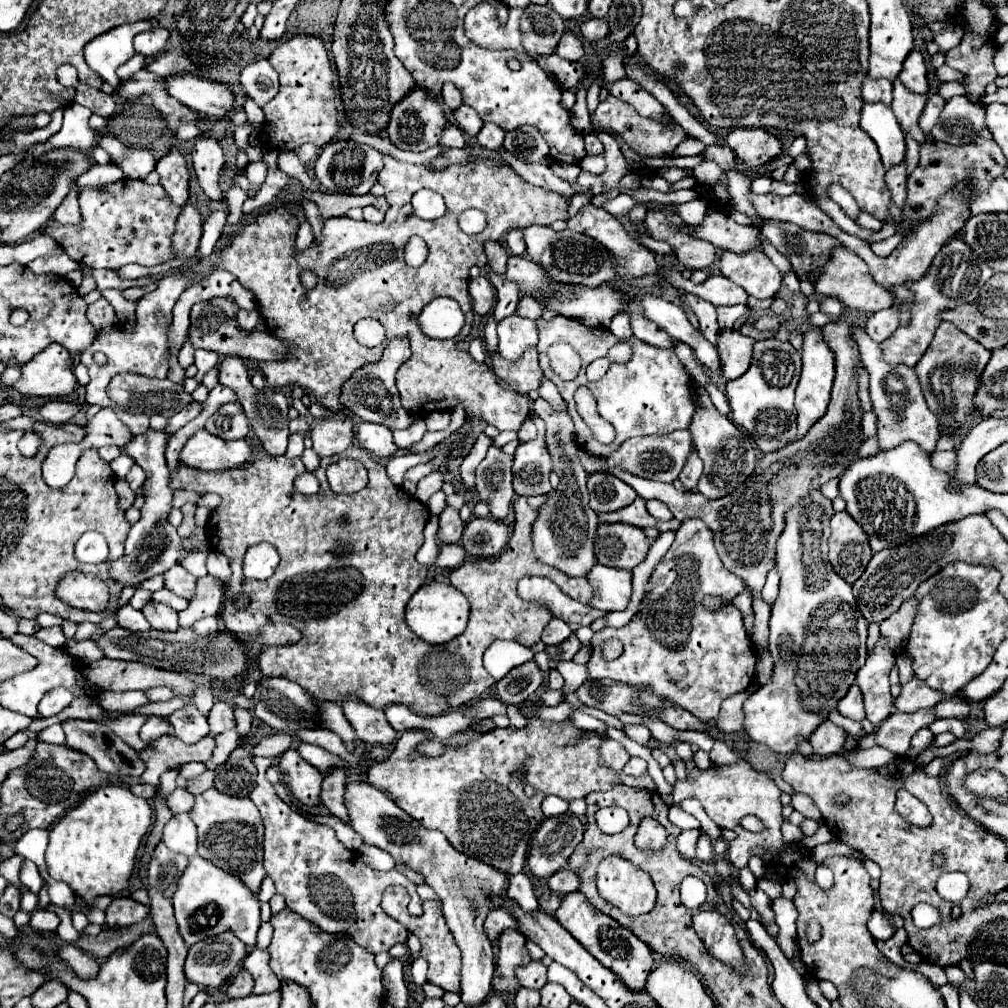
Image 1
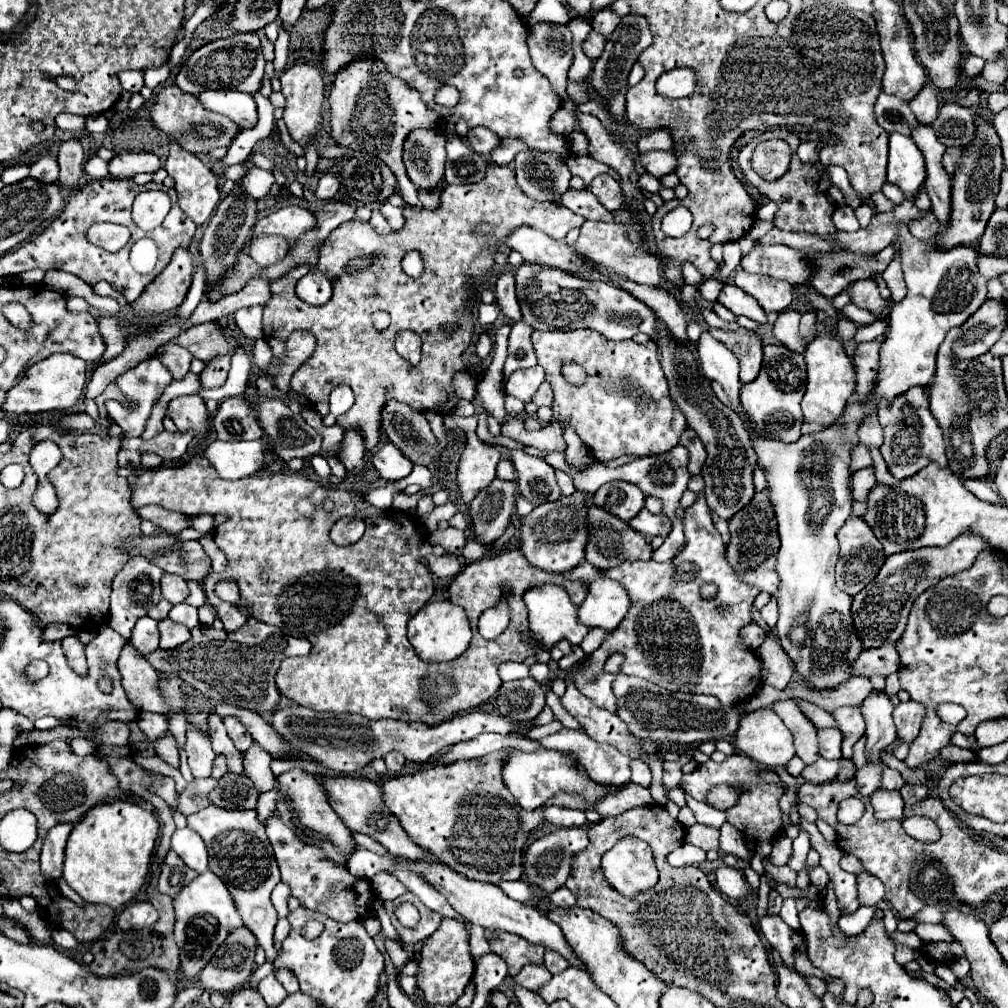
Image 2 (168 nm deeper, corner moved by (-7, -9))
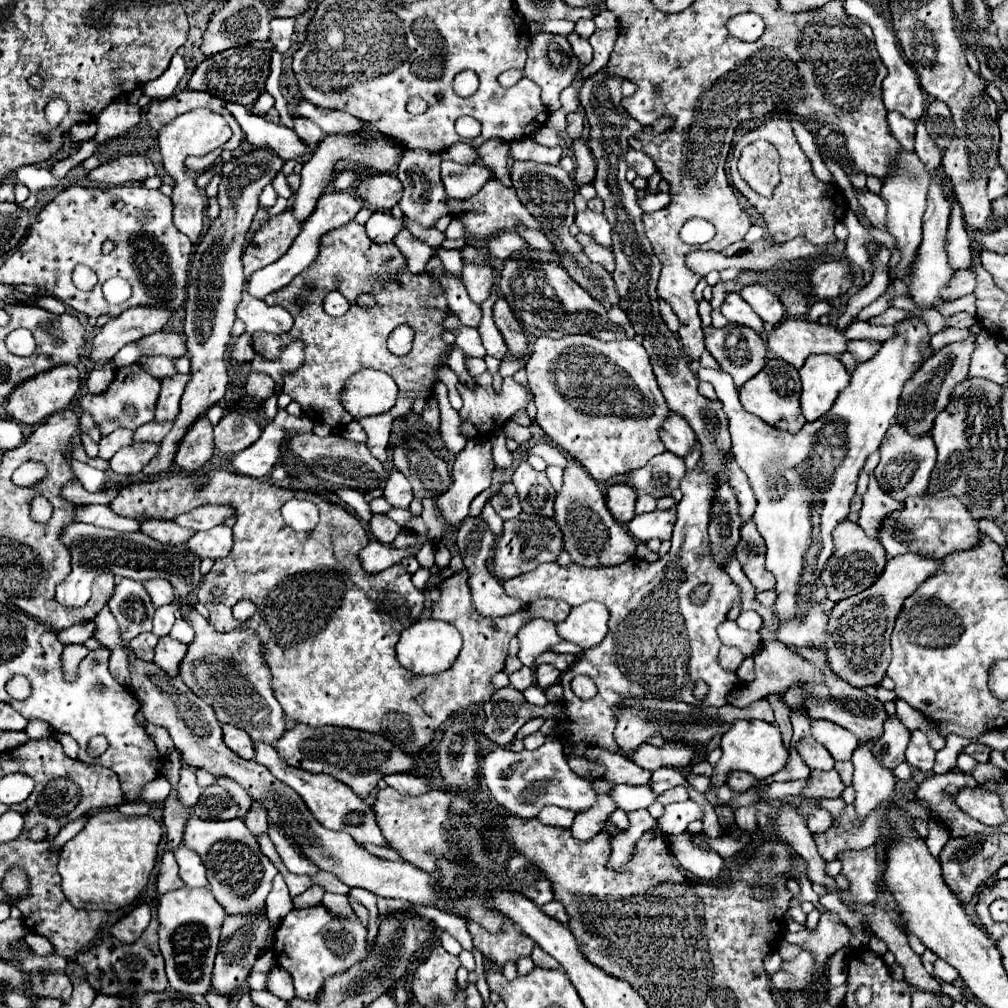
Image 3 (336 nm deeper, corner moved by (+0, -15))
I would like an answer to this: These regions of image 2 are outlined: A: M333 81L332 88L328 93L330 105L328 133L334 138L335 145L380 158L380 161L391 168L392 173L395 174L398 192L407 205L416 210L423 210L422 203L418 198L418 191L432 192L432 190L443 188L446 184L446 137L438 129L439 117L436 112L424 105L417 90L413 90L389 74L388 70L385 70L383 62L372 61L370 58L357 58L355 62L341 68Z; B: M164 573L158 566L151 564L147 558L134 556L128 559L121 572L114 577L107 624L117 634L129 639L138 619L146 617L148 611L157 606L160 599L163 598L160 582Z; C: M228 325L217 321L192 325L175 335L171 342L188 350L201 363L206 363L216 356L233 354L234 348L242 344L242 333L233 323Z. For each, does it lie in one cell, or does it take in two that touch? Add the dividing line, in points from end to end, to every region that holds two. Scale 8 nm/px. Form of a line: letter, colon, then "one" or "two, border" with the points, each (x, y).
A: two, border (437, 129), (416, 128), (403, 141), (402, 161), (406, 174), (417, 191)
B: one
C: one

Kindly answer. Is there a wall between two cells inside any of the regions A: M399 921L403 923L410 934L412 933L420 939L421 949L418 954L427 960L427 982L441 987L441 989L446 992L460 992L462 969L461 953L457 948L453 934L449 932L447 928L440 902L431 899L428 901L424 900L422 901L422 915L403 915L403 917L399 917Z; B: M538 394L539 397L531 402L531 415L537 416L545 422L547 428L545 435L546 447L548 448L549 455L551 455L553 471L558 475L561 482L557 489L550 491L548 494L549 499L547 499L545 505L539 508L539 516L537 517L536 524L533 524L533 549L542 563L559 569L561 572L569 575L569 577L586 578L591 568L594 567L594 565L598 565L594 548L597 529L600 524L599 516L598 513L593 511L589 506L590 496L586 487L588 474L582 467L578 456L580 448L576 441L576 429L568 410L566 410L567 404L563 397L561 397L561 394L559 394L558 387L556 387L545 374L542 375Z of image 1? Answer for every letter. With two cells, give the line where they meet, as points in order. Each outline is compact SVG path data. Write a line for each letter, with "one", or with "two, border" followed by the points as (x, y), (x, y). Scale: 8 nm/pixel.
A: one
B: two, border (539, 397), (548, 400), (557, 409), (565, 409)

